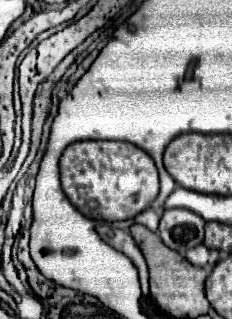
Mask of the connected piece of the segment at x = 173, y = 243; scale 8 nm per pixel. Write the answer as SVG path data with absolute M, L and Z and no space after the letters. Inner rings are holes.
M186 208L164 210L158 234L168 248L172 248L172 250L180 252L180 256L184 256L188 248L202 244L204 220Z

